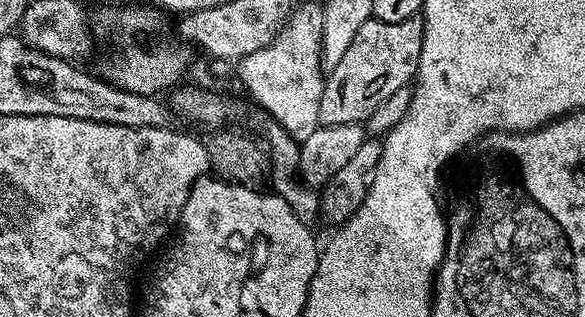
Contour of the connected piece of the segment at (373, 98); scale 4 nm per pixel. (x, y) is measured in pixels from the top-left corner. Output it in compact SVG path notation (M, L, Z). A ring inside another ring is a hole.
M420 16L401 22L379 22L372 18L362 24L358 36L354 36L354 44L346 48L346 56L338 60L333 70L327 71L322 104L318 108L320 125L367 123L370 112L374 112L382 100L394 96L398 88L408 86L415 79L423 35L424 19Z

